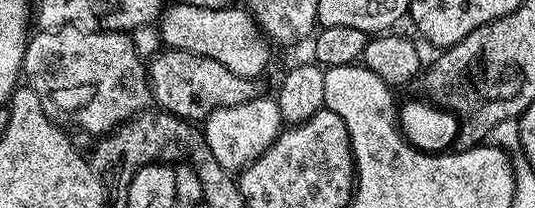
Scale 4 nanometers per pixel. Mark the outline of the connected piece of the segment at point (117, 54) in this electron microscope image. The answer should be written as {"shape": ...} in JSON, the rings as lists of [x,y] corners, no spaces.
{"shape":[[[71,26],[37,31],[29,39],[22,76],[42,98],[42,106],[51,120],[61,126],[77,124],[84,132],[111,133],[153,103],[145,61],[136,52],[127,32],[90,32]]]}

